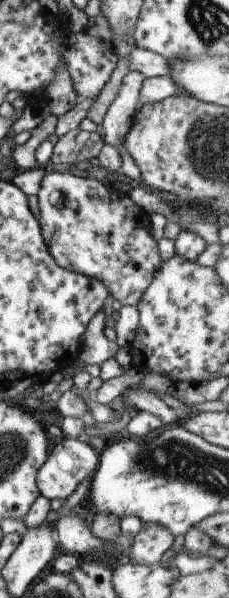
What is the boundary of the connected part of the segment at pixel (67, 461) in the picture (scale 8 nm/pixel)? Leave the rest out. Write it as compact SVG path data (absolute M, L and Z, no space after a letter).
M67 437L67 440L57 444L51 452L48 452L45 464L41 465L37 473L37 486L40 494L51 500L65 500L69 498L83 480L89 479L97 468L98 455L93 448L80 441L80 439Z

